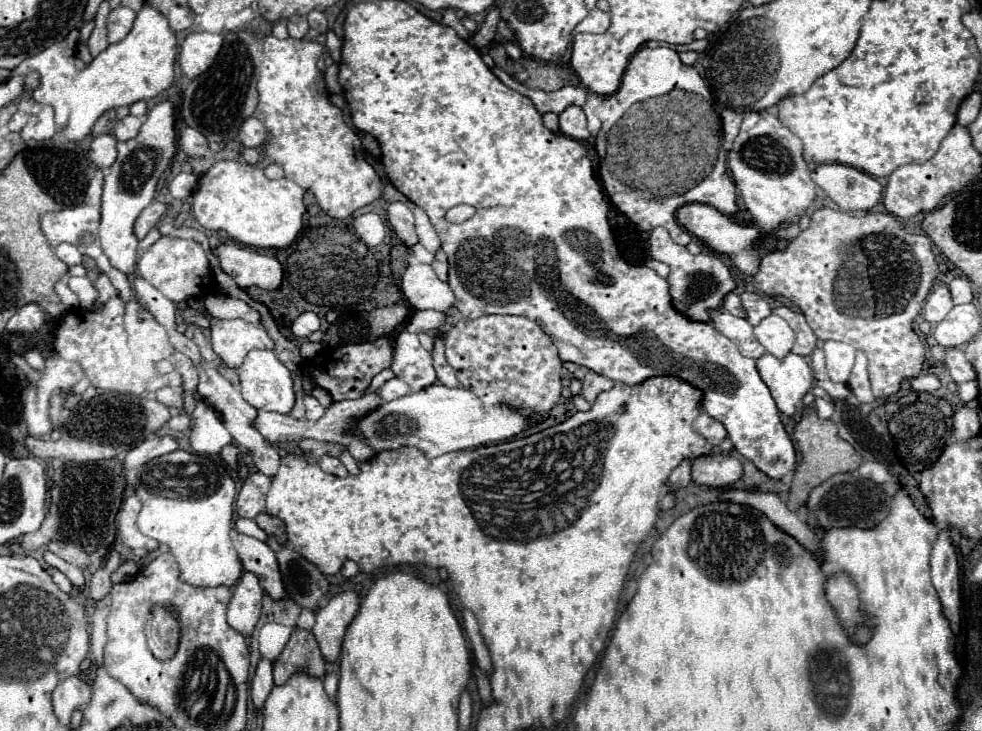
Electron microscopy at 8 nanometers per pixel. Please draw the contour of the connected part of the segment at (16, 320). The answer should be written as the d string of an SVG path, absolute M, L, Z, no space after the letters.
M28 303L8 319L4 333L36 333L46 323L46 319L48 315L38 303Z

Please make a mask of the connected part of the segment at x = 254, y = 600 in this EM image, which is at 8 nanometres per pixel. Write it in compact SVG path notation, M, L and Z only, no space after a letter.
M244 573L228 605L228 625L242 635L250 635L260 619L264 589L254 573Z

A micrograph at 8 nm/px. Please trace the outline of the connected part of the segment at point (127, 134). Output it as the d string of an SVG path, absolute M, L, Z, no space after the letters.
M128 115L128 117L124 117L124 119L120 119L120 121L116 123L116 127L114 127L114 137L116 137L118 141L134 139L134 137L138 135L138 131L140 131L140 125L142 125L142 119L140 119L140 117Z

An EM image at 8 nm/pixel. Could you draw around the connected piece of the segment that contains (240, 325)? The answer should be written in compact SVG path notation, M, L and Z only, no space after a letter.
M202 307L202 313L210 319L210 343L212 343L212 349L218 353L218 357L232 369L238 369L242 365L242 359L246 357L248 351L252 349L274 349L274 343L270 339L270 335L266 333L264 327L260 325L252 325L252 323L246 323L242 319L216 319L212 315L206 313L206 309Z

